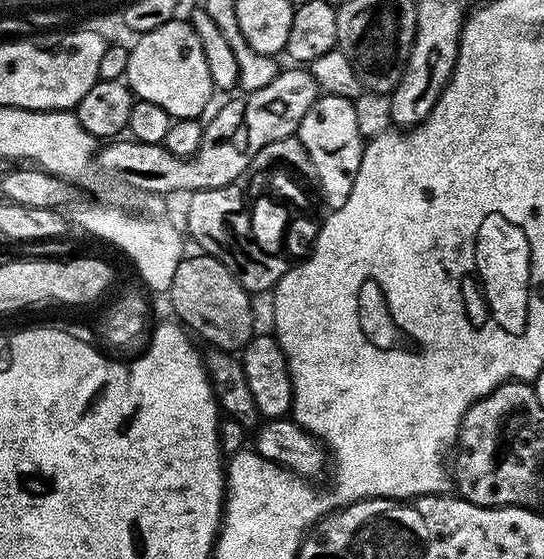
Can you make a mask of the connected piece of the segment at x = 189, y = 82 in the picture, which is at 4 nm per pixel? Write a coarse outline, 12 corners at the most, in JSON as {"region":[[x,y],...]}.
{"region":[[185,19],[141,33],[125,81],[174,120],[216,89]]}

